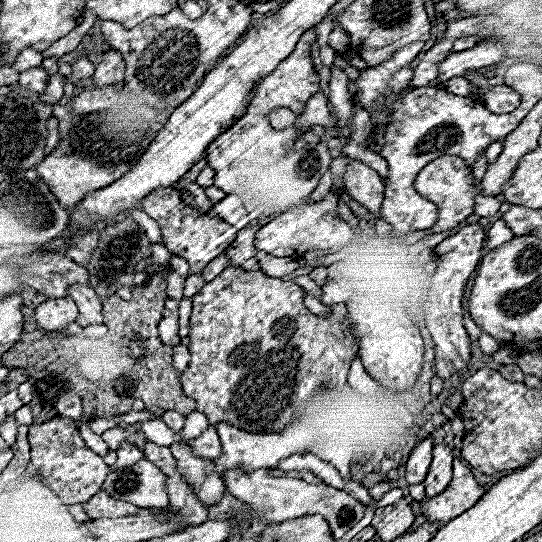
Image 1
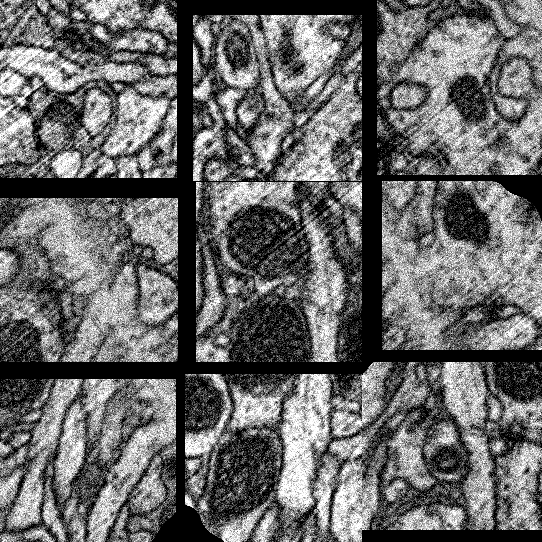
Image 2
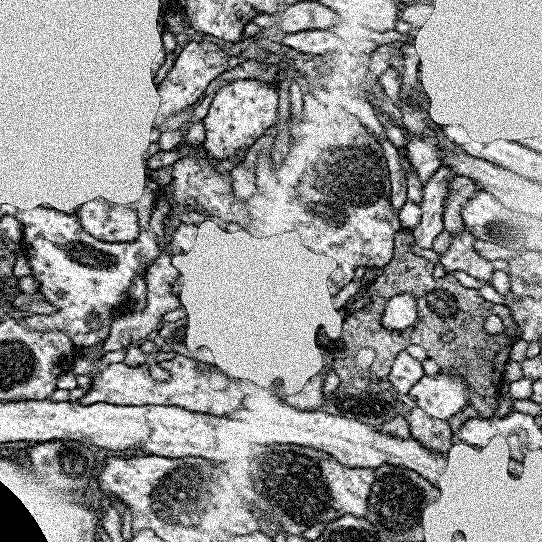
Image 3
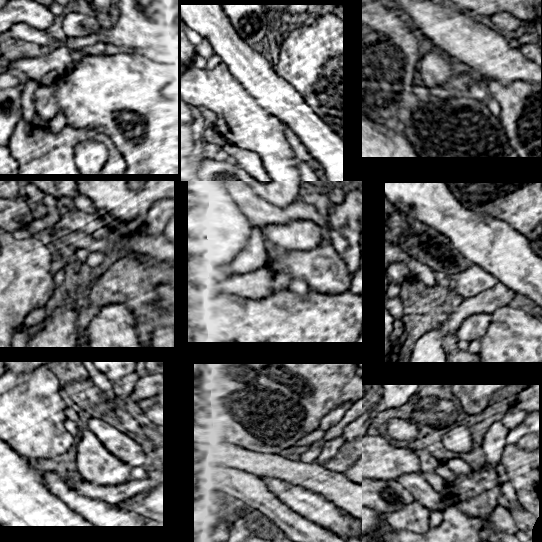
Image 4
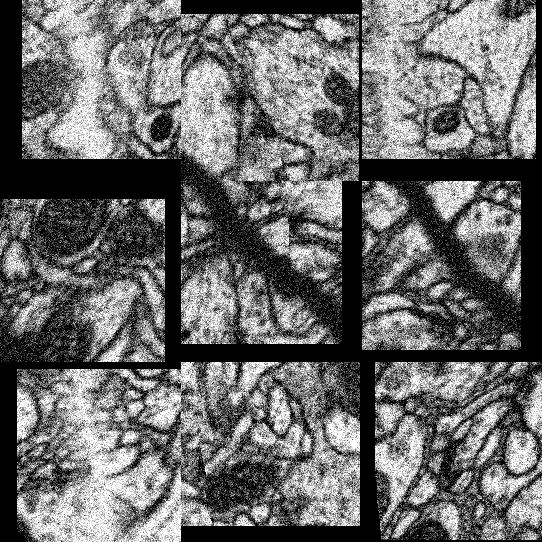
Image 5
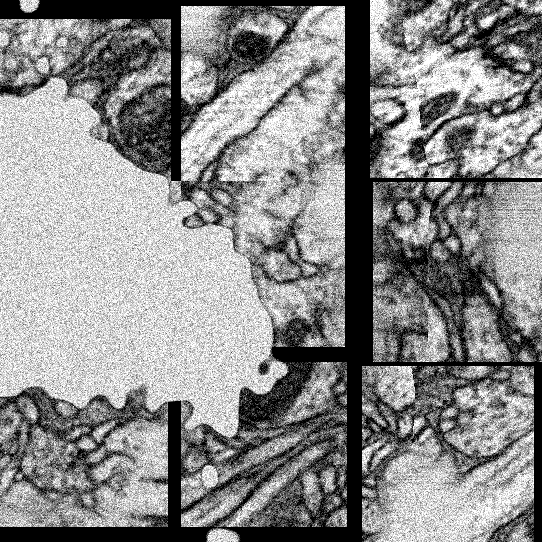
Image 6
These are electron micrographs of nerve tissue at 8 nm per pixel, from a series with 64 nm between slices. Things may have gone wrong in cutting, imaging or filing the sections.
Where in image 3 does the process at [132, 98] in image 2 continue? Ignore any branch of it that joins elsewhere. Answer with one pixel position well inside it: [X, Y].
[460, 254]

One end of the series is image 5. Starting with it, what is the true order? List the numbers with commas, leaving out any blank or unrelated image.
5, 1, 3, 6, 4, 2

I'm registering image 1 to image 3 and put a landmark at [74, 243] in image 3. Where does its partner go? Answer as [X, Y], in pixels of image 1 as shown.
[448, 138]

